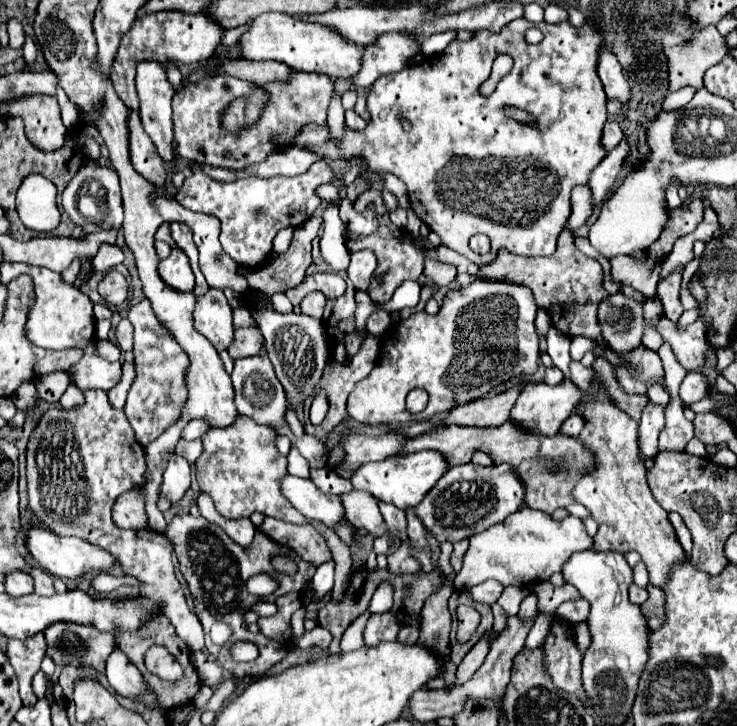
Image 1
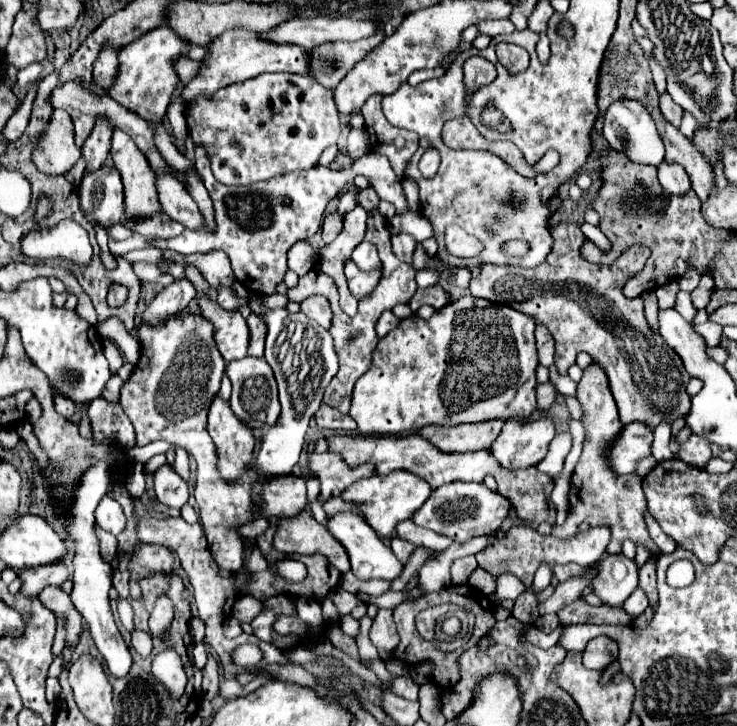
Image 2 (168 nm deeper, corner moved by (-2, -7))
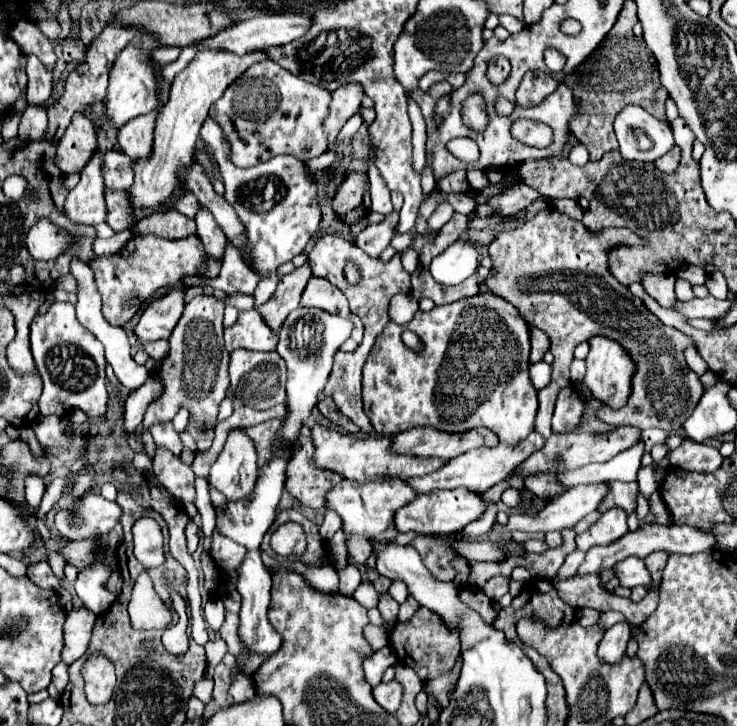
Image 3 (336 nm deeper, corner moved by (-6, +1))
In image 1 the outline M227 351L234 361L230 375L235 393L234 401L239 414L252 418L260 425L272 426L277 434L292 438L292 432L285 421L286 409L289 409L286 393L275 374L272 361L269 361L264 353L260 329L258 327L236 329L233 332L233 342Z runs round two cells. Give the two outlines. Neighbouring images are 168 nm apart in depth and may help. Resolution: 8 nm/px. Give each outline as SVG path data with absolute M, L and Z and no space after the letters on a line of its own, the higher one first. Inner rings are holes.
M258 327L236 329L233 332L233 342L227 348L228 355L233 361L240 358L257 356L263 349L263 337Z
M261 352L257 356L240 358L234 361L230 375L235 393L234 401L239 414L252 418L260 425L272 426L277 434L292 438L292 432L285 421L286 409L289 409L286 393L275 374L272 361L269 361L266 353Z

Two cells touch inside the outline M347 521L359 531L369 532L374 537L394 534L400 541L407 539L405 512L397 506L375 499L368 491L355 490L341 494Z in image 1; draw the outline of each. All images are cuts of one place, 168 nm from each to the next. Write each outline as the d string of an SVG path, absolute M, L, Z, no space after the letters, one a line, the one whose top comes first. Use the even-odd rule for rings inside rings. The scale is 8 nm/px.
M355 490L341 494L347 521L359 531L369 532L374 537L389 534L389 529L380 513L377 499L368 491Z
M377 500L377 504L382 513L382 517L386 521L389 533L400 538L400 541L407 539L407 521L405 512L397 509L397 506L389 505L389 503Z

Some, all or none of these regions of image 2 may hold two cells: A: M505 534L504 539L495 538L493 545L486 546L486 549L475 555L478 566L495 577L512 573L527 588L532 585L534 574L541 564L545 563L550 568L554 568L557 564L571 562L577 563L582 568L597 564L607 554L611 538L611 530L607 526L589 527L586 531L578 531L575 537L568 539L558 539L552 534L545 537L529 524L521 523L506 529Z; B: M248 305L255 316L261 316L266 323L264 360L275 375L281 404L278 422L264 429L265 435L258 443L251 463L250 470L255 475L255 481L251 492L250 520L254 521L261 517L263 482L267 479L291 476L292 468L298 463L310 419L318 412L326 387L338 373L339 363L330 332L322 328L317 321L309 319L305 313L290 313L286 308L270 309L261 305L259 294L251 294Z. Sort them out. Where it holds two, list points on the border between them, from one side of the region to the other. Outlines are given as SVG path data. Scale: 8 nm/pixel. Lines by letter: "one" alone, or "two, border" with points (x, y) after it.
A: one
B: one

